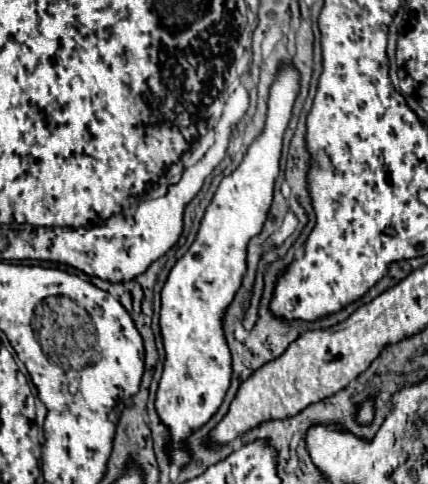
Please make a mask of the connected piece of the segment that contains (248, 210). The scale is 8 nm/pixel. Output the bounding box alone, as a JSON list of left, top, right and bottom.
[155,64,297,466]

